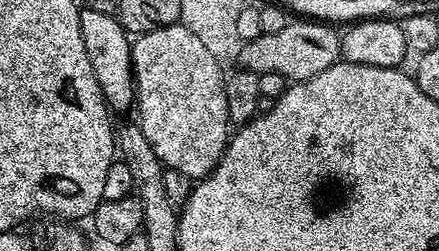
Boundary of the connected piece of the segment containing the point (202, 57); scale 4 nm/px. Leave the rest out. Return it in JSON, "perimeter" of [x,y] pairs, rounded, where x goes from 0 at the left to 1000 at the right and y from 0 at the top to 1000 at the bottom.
{"perimeter":[[[412,96],[333,127],[330,135],[317,139],[317,147],[301,167],[301,287],[310,331],[305,438],[308,450],[319,450],[314,494],[323,510],[323,526],[333,526],[333,558],[342,558],[342,590],[351,590],[360,637],[374,649],[380,673],[424,685],[424,701],[433,701],[440,717],[453,717],[472,701],[472,693],[501,649],[501,629],[510,614],[513,590],[519,582],[524,490],[519,482],[515,414],[515,295],[501,283],[501,271],[506,271],[506,247],[483,223],[467,175],[460,175],[460,167],[451,159],[451,147],[442,143],[440,127],[428,124],[426,112]]]}

